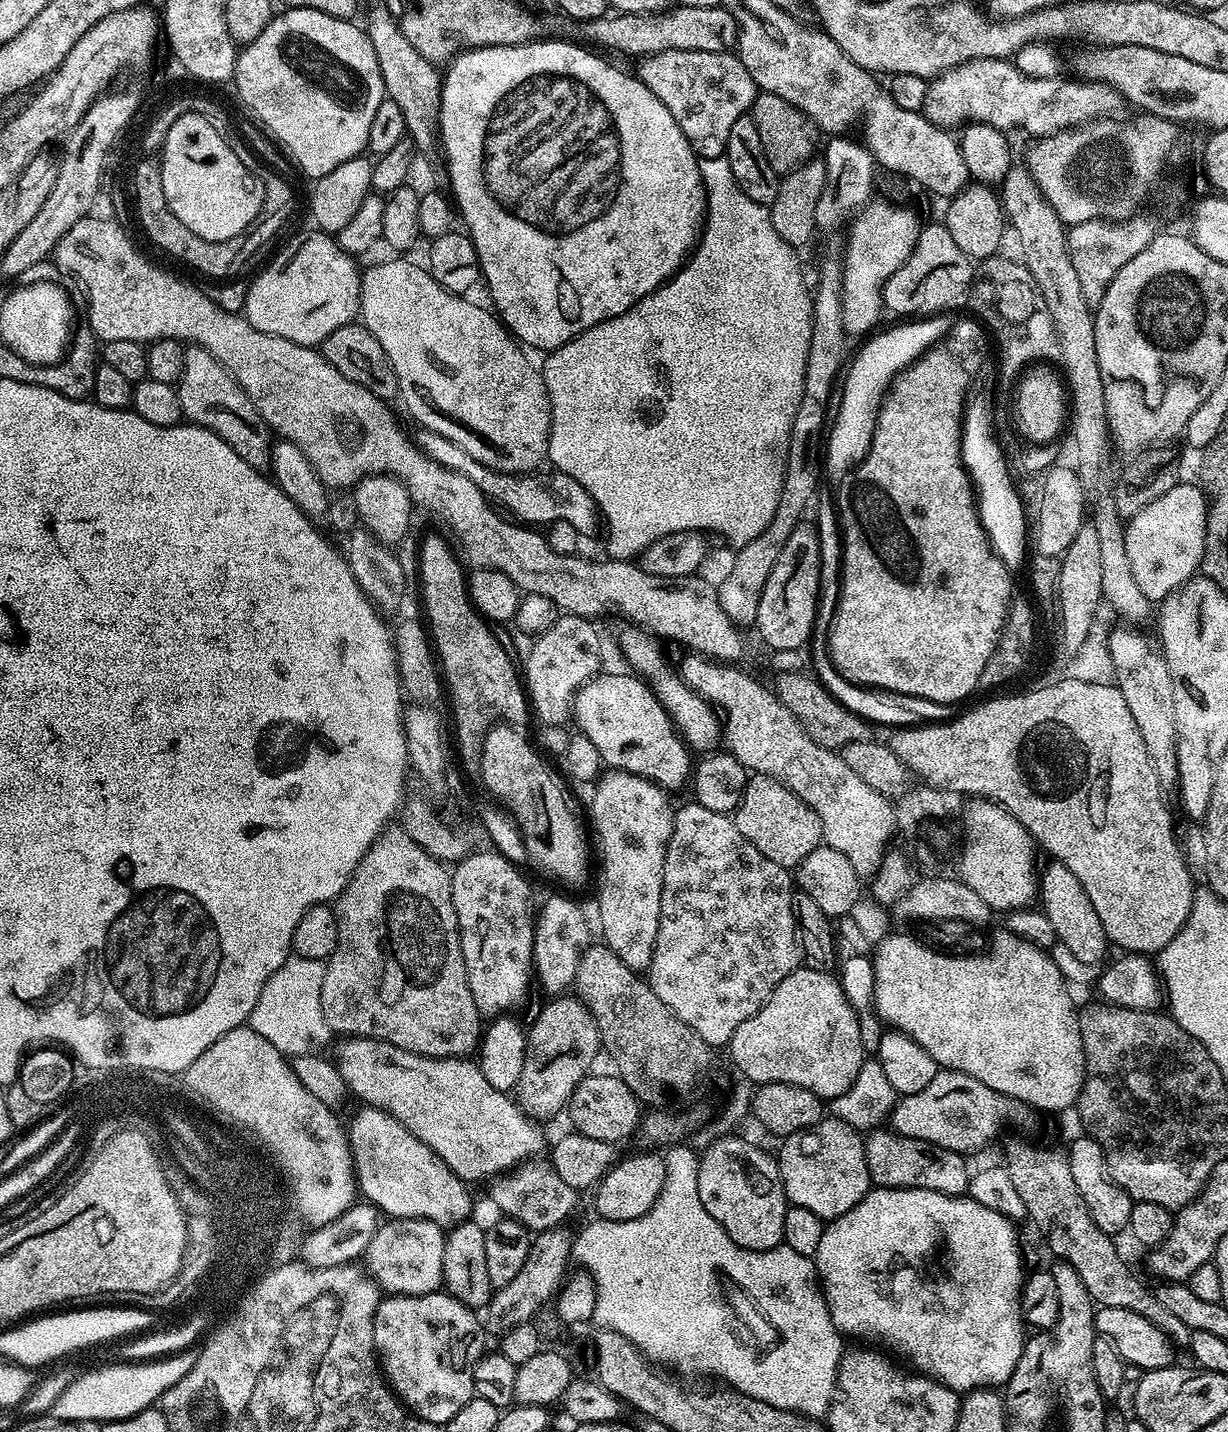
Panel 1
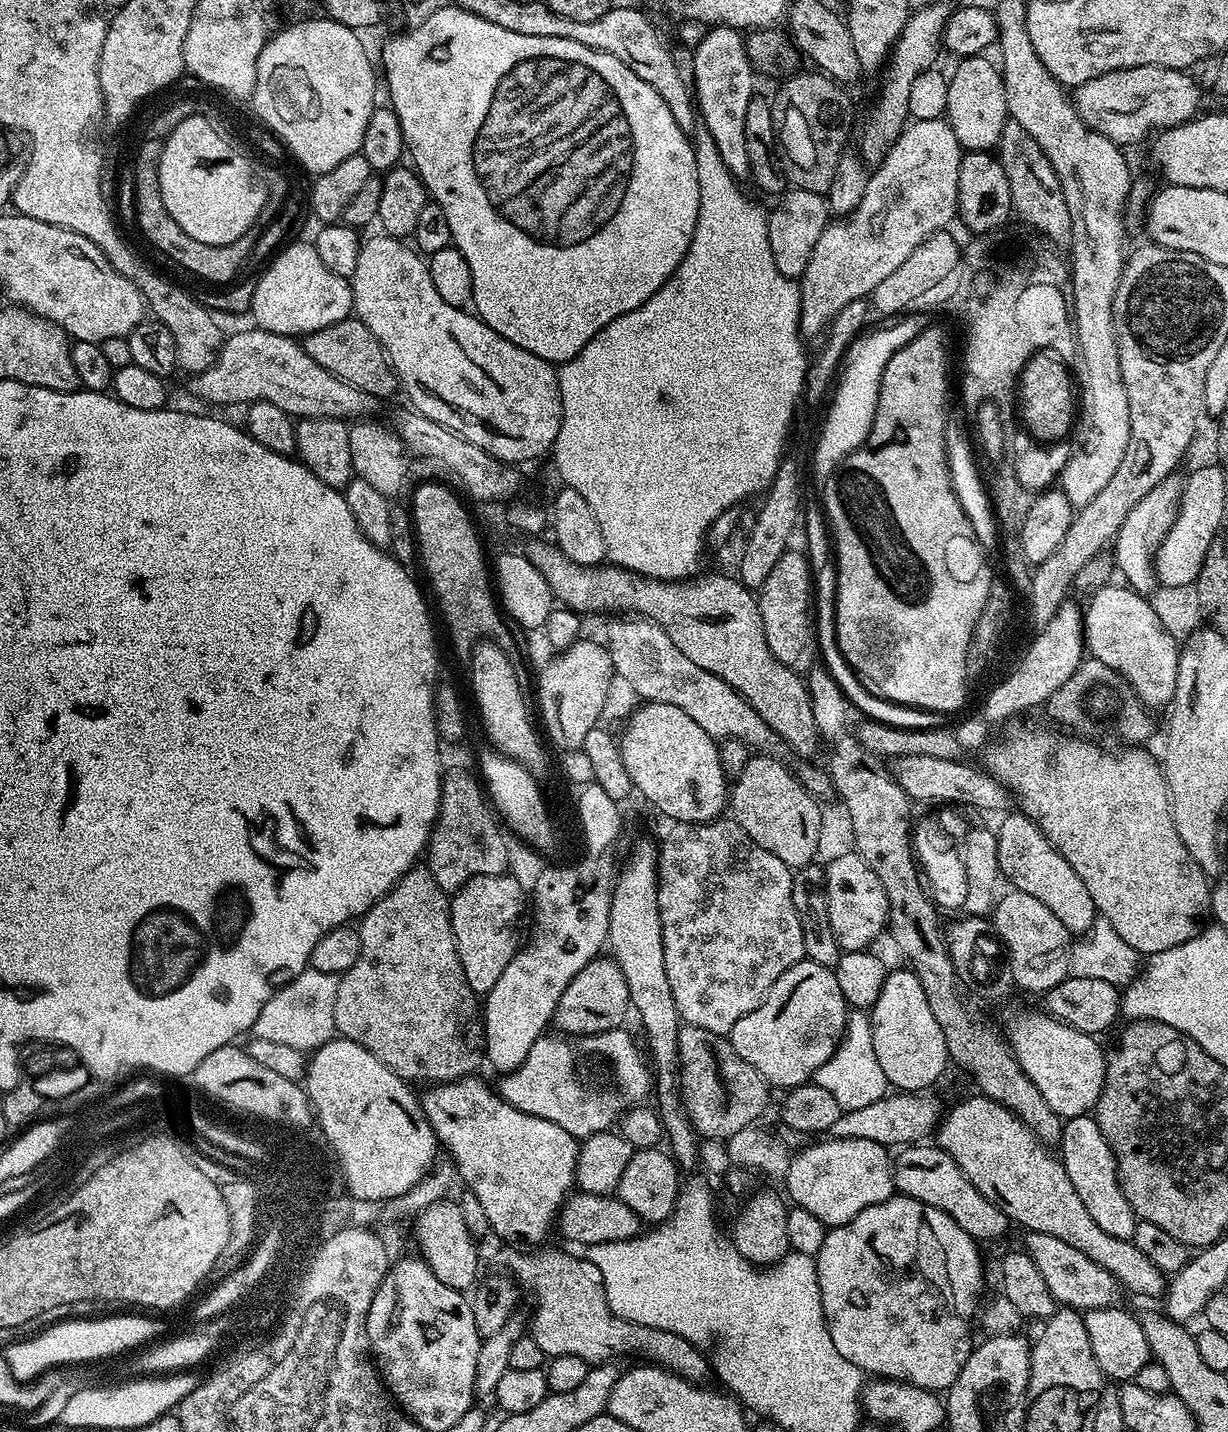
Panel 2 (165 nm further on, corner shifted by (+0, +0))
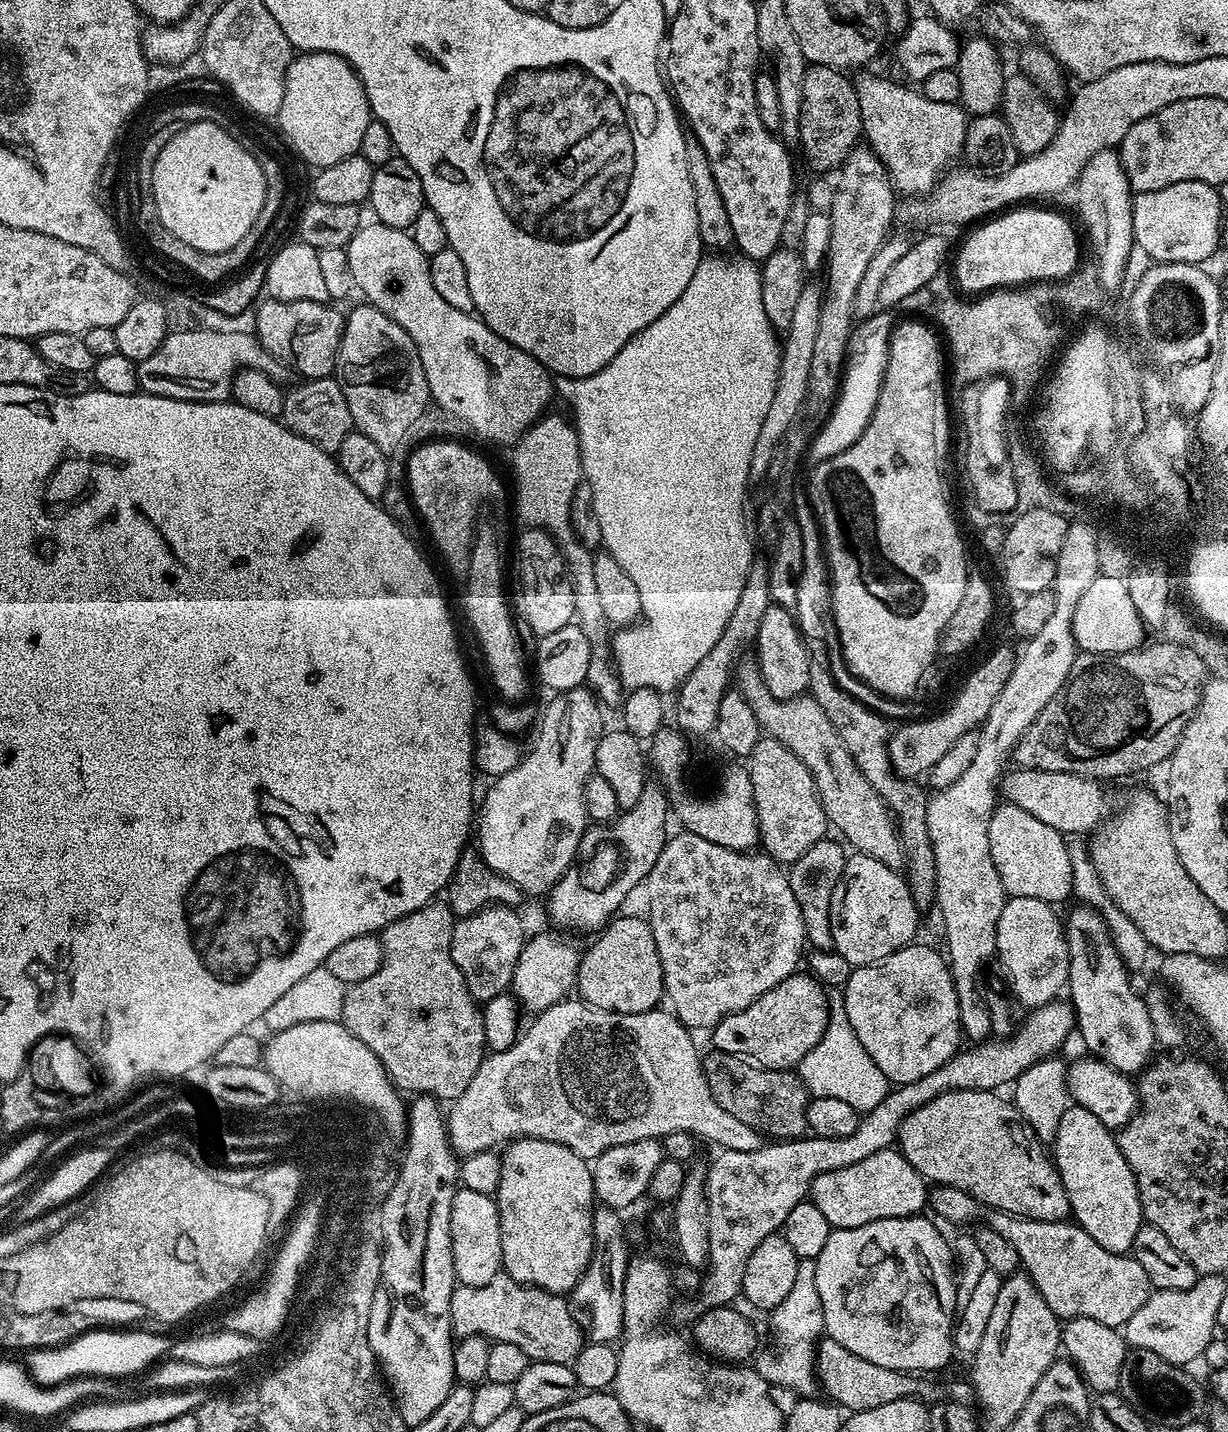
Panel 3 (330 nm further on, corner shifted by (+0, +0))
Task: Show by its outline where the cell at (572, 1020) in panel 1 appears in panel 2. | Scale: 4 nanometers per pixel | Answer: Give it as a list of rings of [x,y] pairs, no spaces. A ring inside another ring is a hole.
[[[592,959],[584,969],[579,970],[558,999],[556,1012],[551,1018],[557,1033],[568,1038],[593,1036],[599,1032],[619,1028],[625,1023],[624,1015],[630,1012],[626,978],[620,973],[620,967],[616,965],[615,960],[602,959]]]

